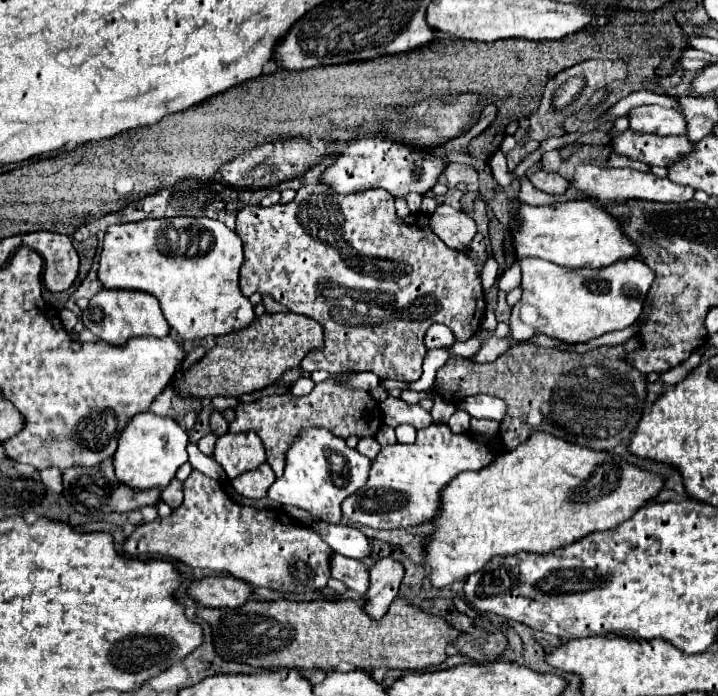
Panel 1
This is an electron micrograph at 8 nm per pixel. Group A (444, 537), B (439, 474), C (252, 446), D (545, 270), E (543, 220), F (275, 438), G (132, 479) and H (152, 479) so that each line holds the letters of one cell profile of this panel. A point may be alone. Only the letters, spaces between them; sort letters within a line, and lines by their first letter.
A
B
C
D
E
F
G H

